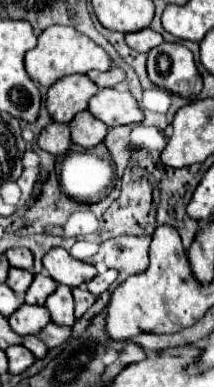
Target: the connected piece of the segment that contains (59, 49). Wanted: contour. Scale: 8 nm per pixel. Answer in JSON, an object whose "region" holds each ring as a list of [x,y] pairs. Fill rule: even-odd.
{"region":[[[67,25],[47,27],[47,31],[43,31],[39,35],[37,47],[33,47],[31,51],[25,53],[25,71],[27,71],[27,75],[43,87],[49,87],[51,83],[55,83],[63,75],[87,73],[91,69],[107,71],[109,67],[111,67],[111,59],[109,59],[107,51],[103,47],[99,47],[97,43],[93,43],[87,35],[83,35],[77,29],[67,27]]]}

